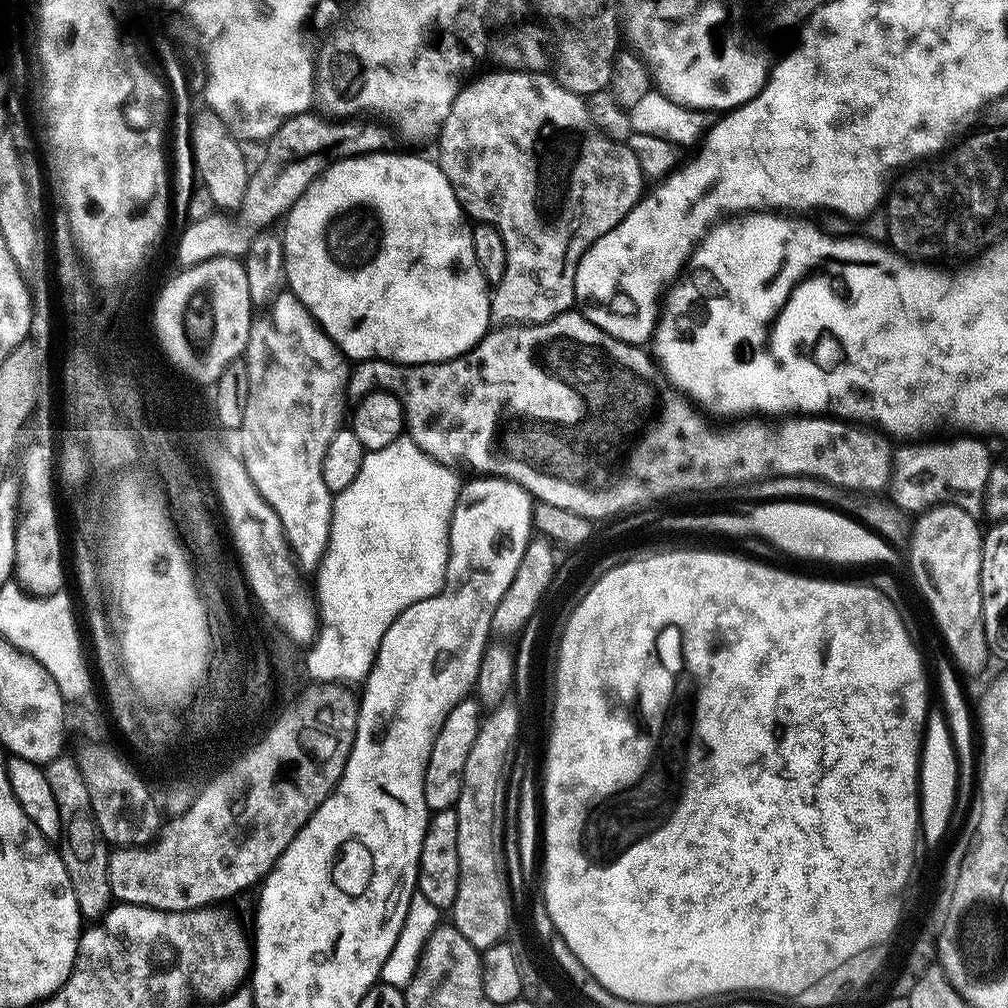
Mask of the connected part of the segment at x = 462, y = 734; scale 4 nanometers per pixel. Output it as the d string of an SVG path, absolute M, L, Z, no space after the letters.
M479 699L461 700L454 706L446 722L442 724L442 730L436 735L424 775L424 797L429 813L435 814L456 807L464 785L466 758L470 758L470 750L474 750L474 742L480 733L482 723L480 712L482 713L482 705Z

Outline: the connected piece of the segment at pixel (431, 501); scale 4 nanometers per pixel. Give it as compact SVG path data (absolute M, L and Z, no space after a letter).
M401 438L390 442L390 446L382 446L382 450L367 453L362 462L362 470L358 470L358 478L346 486L346 490L335 493L332 501L332 525L328 535L328 548L320 560L320 566L315 573L315 602L318 605L319 628L314 645L308 650L308 672L316 682L352 682L363 681L372 664L376 661L376 652L380 648L382 638L402 610L414 606L414 602L422 602L426 598L437 595L444 588L448 578L448 537L452 529L452 516L455 515L460 496L460 484L456 481L457 473L444 464L437 464L428 457L410 438Z

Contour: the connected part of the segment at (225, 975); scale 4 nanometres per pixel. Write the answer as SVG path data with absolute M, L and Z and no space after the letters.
M209 906L188 911L162 911L164 924L160 936L153 942L153 953L162 954L167 948L180 952L182 963L192 966L197 994L210 1002L222 1002L233 995L247 979L254 962L254 952L242 934L239 924L221 907Z

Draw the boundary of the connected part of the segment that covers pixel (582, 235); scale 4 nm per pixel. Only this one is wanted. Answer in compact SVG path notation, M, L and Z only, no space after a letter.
M492 70L489 76L480 76L473 84L465 83L456 96L455 106L440 135L440 156L438 163L440 169L446 174L446 178L462 194L467 207L481 208L484 211L483 223L493 224L502 234L502 240L506 242L506 274L494 286L492 297L491 319L497 325L504 326L509 322L521 322L524 324L541 324L547 320L553 320L555 316L561 316L576 304L576 271L578 262L586 254L586 250L602 234L614 230L626 214L635 206L640 197L645 195L646 177L639 168L638 158L635 157L627 143L611 140L604 136L592 124L588 113L588 105L585 97L578 93L571 93L564 89L556 80L555 75L548 72L510 72L507 70Z

